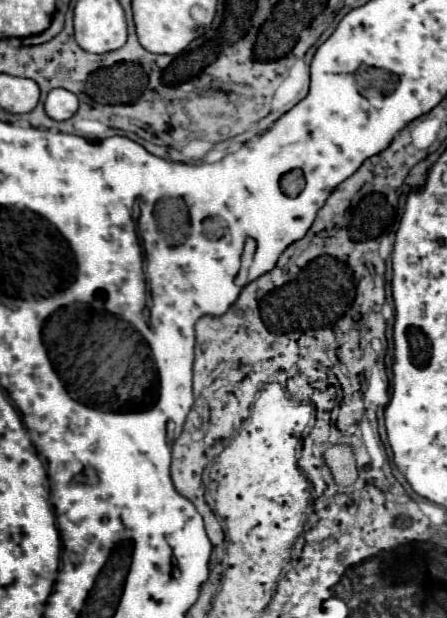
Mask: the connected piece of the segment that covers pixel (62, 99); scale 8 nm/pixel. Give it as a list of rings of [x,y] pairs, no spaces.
[[[53,89],[45,99],[45,113],[55,121],[71,119],[77,107],[79,107],[77,97],[67,89]]]

